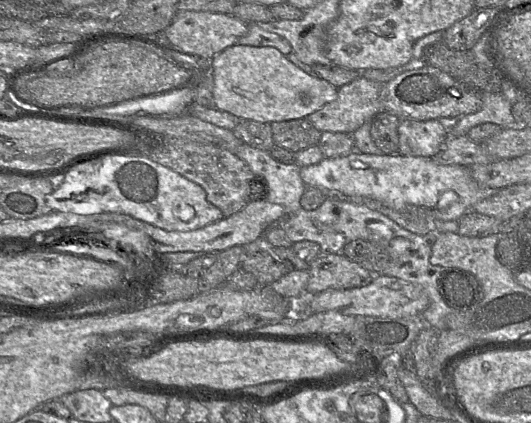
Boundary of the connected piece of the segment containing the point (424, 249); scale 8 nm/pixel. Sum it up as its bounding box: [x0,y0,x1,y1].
[234,142,452,332]

